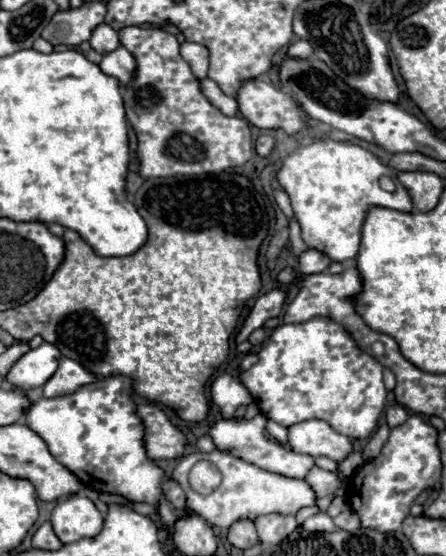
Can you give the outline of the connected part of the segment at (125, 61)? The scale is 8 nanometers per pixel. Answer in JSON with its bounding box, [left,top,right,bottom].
[100,47,136,87]

